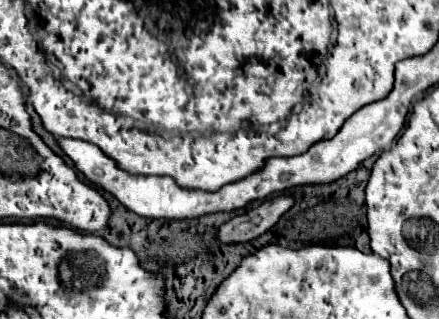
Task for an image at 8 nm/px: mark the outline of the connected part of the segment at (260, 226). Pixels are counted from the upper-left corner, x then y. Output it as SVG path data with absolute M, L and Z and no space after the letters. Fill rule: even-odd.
M274 196L260 206L252 208L250 212L236 216L222 224L216 232L218 242L222 244L240 244L240 242L250 242L258 236L262 236L268 228L272 228L278 218L294 204L292 196Z

